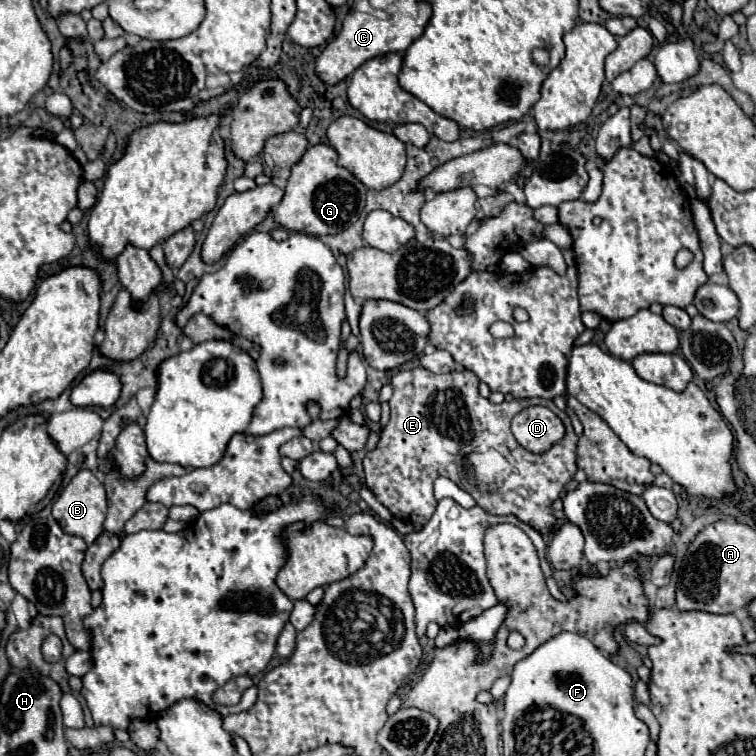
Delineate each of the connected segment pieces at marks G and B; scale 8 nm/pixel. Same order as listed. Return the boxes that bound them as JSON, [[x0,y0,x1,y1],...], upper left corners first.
[[271,144,369,236],[53,470,107,544]]

